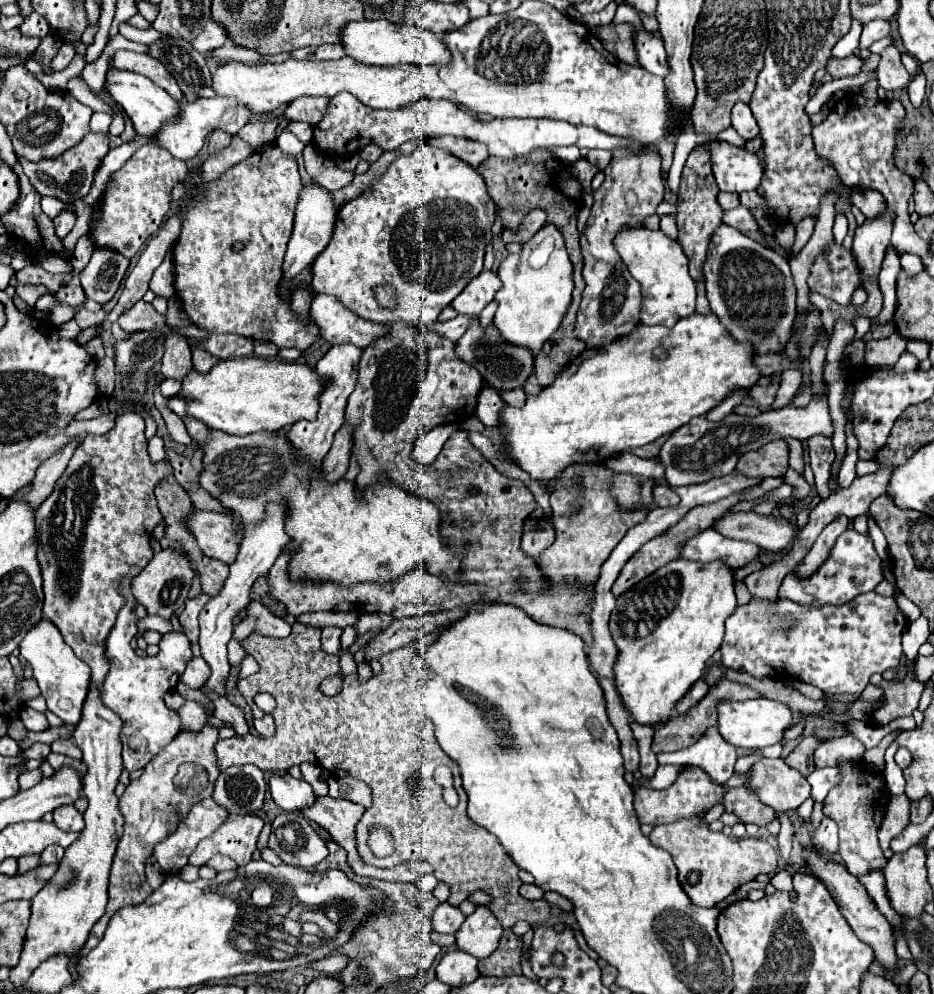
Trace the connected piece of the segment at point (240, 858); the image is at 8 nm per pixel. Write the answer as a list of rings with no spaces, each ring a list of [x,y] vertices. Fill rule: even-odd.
[[[228,816],[226,822],[210,838],[204,838],[196,846],[188,858],[188,864],[204,866],[216,854],[230,856],[238,866],[248,864],[252,852],[256,850],[256,840],[262,826],[264,820],[260,816]]]

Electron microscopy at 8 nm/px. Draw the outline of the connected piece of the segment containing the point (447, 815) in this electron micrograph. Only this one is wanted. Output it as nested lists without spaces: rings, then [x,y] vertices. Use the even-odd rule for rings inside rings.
[[[294,624],[292,634],[288,638],[268,638],[268,636],[258,634],[258,632],[252,632],[248,638],[242,640],[242,648],[246,650],[248,656],[258,660],[260,670],[248,678],[238,680],[236,690],[244,698],[254,698],[258,692],[268,692],[276,700],[276,708],[272,712],[272,718],[276,722],[276,734],[270,738],[270,746],[268,746],[272,750],[272,760],[268,760],[270,762],[268,772],[286,772],[292,764],[310,762],[310,764],[316,764],[316,766],[328,770],[334,776],[356,776],[360,780],[364,780],[372,788],[372,806],[370,806],[370,810],[366,810],[360,824],[356,826],[358,854],[362,856],[362,860],[366,864],[380,866],[380,868],[392,868],[400,862],[420,860],[420,858],[430,862],[434,866],[434,876],[450,886],[448,902],[452,906],[460,906],[476,890],[484,890],[486,894],[490,894],[492,904],[488,904],[488,908],[496,916],[496,920],[502,924],[504,936],[500,938],[500,946],[498,946],[496,954],[492,954],[492,958],[478,962],[478,970],[482,976],[522,974],[522,968],[520,968],[522,936],[516,936],[514,932],[510,932],[510,928],[520,920],[528,922],[532,928],[538,924],[544,924],[550,918],[550,904],[546,900],[524,900],[518,894],[518,888],[522,886],[522,882],[518,880],[520,870],[518,870],[518,866],[514,866],[514,862],[504,852],[500,842],[488,830],[484,830],[482,826],[474,824],[468,818],[468,814],[466,814],[466,792],[464,792],[462,782],[460,782],[458,764],[452,762],[444,754],[444,750],[438,746],[436,736],[434,736],[434,724],[424,714],[412,714],[410,710],[406,710],[406,704],[400,698],[400,682],[406,680],[406,666],[412,662],[414,654],[426,650],[426,646],[430,646],[430,642],[436,636],[438,636],[438,632],[432,632],[424,638],[416,640],[414,644],[392,650],[390,654],[382,654],[382,660],[380,660],[382,672],[378,676],[374,674],[368,682],[360,682],[356,674],[346,676],[342,692],[334,698],[328,698],[320,692],[320,682],[328,676],[338,674],[340,666],[338,666],[336,654],[326,654],[322,650],[320,628],[314,628],[308,624]],[[440,764],[446,764],[452,768],[454,788],[458,790],[458,796],[460,796],[460,802],[456,808],[448,806],[442,800],[442,788],[432,778],[436,766],[440,766]],[[372,826],[382,826],[390,832],[390,836],[394,840],[394,852],[390,856],[378,858],[372,854],[372,850],[368,846],[368,834],[370,834]]]

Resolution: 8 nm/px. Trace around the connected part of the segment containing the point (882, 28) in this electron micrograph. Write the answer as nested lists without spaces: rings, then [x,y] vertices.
[[[872,20],[872,22],[866,22],[864,24],[864,30],[862,30],[862,36],[860,36],[860,44],[858,48],[864,50],[868,48],[872,42],[888,36],[890,32],[890,24],[886,20]]]

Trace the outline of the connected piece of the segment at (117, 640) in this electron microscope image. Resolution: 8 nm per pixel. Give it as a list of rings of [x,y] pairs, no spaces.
[[[124,578],[118,586],[118,592],[126,598],[126,604],[118,612],[116,624],[110,630],[106,638],[106,658],[110,664],[110,670],[106,674],[106,682],[102,684],[100,698],[102,704],[114,710],[118,718],[122,720],[122,730],[120,730],[120,740],[122,740],[122,760],[126,770],[142,770],[152,756],[156,756],[170,740],[180,730],[180,718],[176,712],[168,710],[164,704],[164,694],[168,694],[180,674],[186,668],[186,662],[192,658],[190,652],[190,640],[186,634],[171,632],[163,635],[159,648],[160,651],[154,658],[140,658],[130,646],[132,634],[138,630],[138,618],[134,614],[136,608],[136,598],[130,594],[130,582],[132,578]]]

